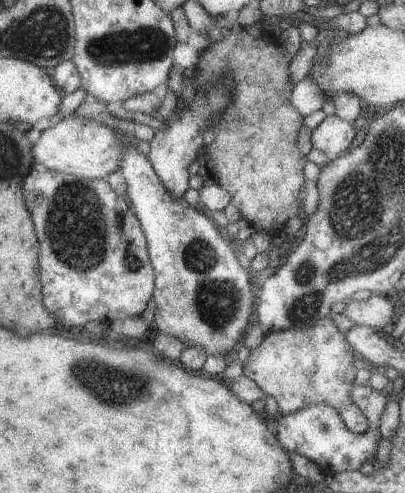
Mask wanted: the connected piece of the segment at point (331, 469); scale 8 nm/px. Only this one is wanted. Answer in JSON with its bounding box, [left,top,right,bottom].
[276,386,389,476]

